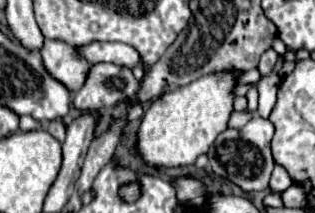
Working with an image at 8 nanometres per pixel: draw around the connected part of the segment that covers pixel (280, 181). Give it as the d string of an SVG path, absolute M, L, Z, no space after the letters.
M275 163L275 169L273 169L273 173L271 173L271 181L269 181L271 191L281 193L281 191L285 191L291 183L293 183L293 181L291 181L289 173L287 173L279 163Z

